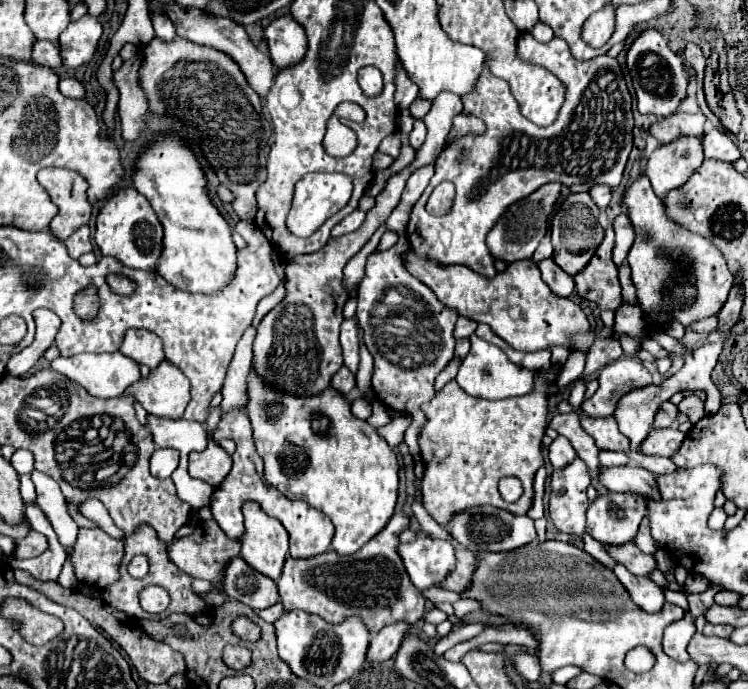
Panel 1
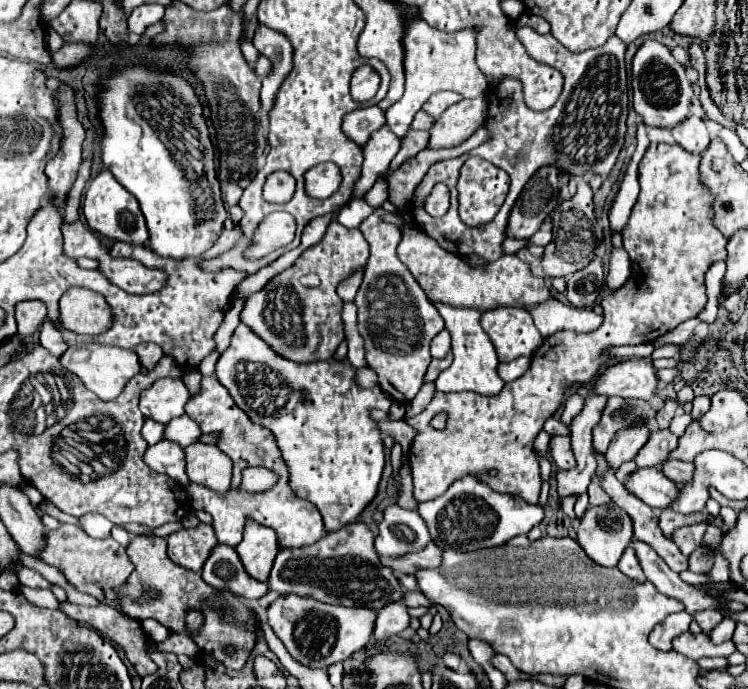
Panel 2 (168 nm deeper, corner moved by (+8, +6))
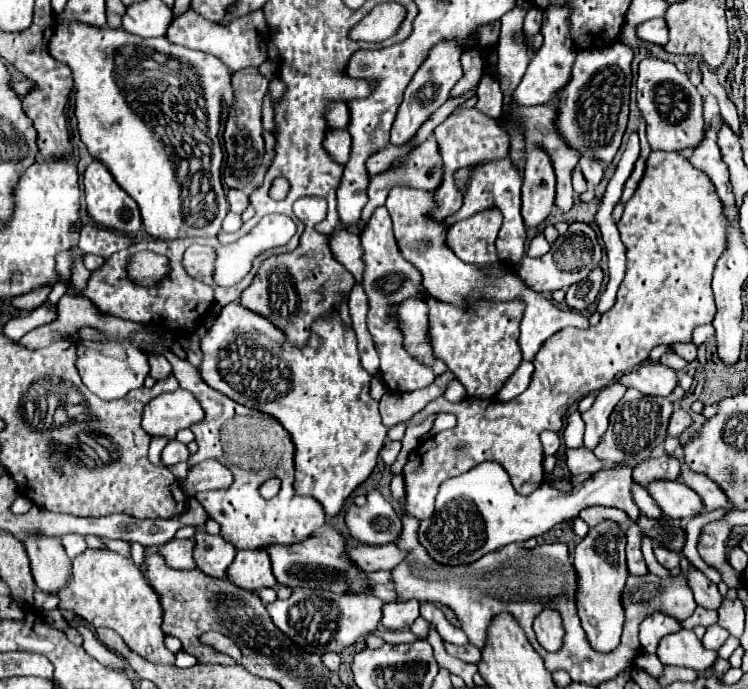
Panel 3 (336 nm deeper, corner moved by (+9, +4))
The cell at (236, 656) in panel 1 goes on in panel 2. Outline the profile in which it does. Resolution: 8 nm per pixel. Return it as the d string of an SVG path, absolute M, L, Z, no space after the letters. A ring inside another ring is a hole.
M137 536L129 546L127 554L131 562L135 564L135 572L127 580L127 604L123 604L123 610L133 620L147 620L153 618L171 632L185 632L185 616L189 610L199 610L205 616L205 624L197 632L189 632L193 642L201 652L209 652L213 660L225 664L225 668L241 670L249 658L251 648L255 648L259 632L259 620L255 616L255 610L239 596L235 596L229 590L219 590L203 582L201 574L191 572L183 566L177 566L167 556L167 542L163 538L155 536ZM145 592L153 592L155 598L147 604L141 604L139 598ZM225 646L235 646L235 654L227 656Z

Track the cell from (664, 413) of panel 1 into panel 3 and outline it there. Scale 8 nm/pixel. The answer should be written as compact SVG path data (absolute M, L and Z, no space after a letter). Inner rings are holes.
M676 408L672 418L670 418L670 426L668 426L666 432L672 434L672 436L680 436L684 432L684 428L690 426L690 422L692 422L690 414L686 410L682 410L682 408Z

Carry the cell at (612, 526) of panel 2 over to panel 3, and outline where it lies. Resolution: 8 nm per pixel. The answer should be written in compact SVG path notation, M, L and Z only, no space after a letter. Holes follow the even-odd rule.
M602 520L598 526L590 528L586 538L574 548L574 568L578 572L578 614L590 646L600 652L614 650L622 634L624 610L620 606L620 596L628 578L624 546L626 530L612 520Z

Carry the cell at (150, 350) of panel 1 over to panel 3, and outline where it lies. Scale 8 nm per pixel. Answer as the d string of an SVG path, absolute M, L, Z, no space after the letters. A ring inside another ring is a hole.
M148 354L148 364L150 364L150 376L154 380L162 380L172 372L170 362L162 354Z

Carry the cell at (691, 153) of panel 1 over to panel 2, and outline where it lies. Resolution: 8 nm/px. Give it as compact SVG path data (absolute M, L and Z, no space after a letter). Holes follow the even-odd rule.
M651 144L639 164L639 184L641 194L633 206L633 212L629 216L627 226L623 228L623 246L627 254L631 256L633 274L623 288L603 296L603 324L595 332L557 332L541 344L541 348L533 354L531 368L515 380L515 384L505 384L503 390L495 396L481 396L475 392L435 392L433 400L427 404L427 408L407 420L413 428L417 428L417 436L409 450L409 464L415 484L415 498L419 502L433 500L441 496L457 478L463 478L465 474L477 474L483 478L491 488L497 492L511 492L517 496L523 496L527 502L537 502L541 492L541 468L539 460L533 452L533 440L541 432L547 418L551 418L561 402L565 392L573 384L587 384L593 382L599 376L599 370L611 360L611 354L607 352L611 346L633 346L643 342L653 342L659 336L671 332L681 322L699 316L707 304L705 294L705 274L711 268L713 262L727 258L727 238L717 230L713 224L713 194L705 184L701 184L699 174L699 162L701 158L683 152L679 144ZM437 412L447 412L449 422L445 430L433 430L431 418ZM489 470L497 470L497 476L487 478Z

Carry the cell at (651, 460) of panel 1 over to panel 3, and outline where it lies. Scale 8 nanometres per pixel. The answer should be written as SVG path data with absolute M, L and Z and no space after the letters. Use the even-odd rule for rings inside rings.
M682 470L680 478L684 480L684 484L688 488L692 488L702 498L702 504L704 504L706 512L716 510L716 508L732 508L728 504L726 496L722 494L722 490L706 474L698 474L698 472L692 472L692 470Z

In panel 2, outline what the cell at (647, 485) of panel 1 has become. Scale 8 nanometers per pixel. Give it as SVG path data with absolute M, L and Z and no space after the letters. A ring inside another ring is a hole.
M639 468L627 482L629 492L651 508L669 508L679 498L679 486L655 468Z

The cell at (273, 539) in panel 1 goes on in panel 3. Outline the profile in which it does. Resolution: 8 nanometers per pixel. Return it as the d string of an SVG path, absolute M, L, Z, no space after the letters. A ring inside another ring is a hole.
M238 550L230 566L230 580L244 590L260 590L266 586L276 586L272 576L270 556L266 550Z

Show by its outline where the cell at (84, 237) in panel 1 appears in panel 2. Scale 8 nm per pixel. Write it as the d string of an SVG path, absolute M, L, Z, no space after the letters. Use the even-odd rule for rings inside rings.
M73 222L73 224L63 224L63 238L65 238L65 254L71 258L79 256L89 256L89 258L101 258L103 262L109 262L109 248L99 242L95 232L87 228L83 222Z

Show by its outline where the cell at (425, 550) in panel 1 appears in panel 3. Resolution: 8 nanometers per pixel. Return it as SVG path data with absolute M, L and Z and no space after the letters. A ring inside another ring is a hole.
M374 490L366 506L352 506L346 512L350 534L362 544L394 544L402 532L402 520L390 502Z

